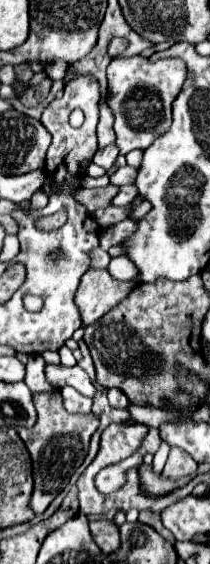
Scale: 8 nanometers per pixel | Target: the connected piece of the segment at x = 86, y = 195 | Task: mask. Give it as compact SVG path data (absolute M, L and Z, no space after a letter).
M108 184L104 188L82 188L76 192L78 202L82 202L90 214L94 214L98 208L106 208L112 204L112 198L118 194L118 186Z

